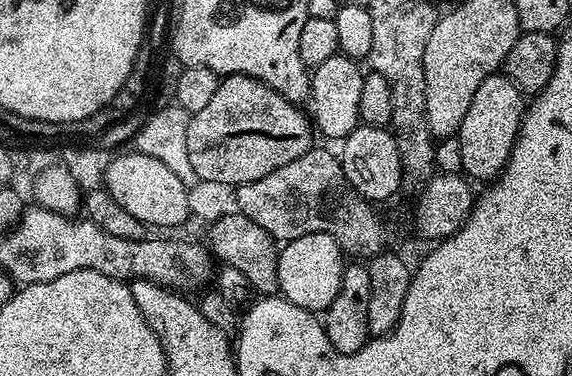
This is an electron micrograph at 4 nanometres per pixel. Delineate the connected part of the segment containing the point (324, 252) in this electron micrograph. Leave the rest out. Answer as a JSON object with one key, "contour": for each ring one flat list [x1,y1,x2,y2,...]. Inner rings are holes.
{"contour":[[312,233,285,244,278,253,278,291,283,299,300,305,300,309,325,313,336,293,340,293,340,277,344,266,344,252,333,235]]}

